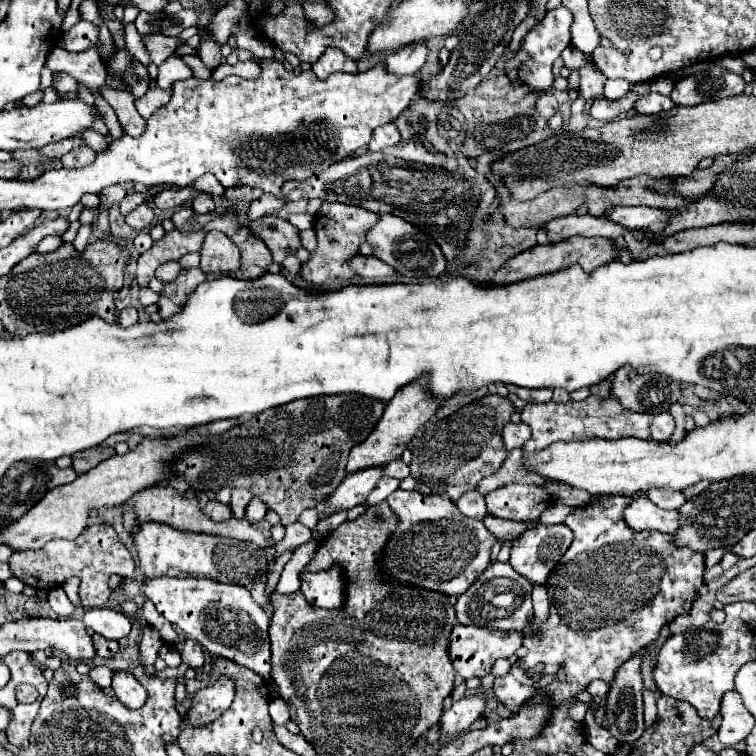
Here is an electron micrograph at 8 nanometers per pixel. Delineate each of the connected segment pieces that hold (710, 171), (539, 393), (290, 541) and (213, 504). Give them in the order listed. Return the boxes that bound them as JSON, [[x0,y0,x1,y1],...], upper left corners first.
[[674,156,738,198],[508,384,552,402],[272,522,312,562],[204,500,232,522]]

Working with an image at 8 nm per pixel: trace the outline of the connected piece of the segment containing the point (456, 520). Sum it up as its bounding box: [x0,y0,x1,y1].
[384,490,496,594]

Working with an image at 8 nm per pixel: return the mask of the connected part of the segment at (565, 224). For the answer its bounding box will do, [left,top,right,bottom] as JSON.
[544,212,632,242]

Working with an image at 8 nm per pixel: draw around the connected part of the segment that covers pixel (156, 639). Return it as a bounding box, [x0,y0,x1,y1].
[140,626,162,666]

